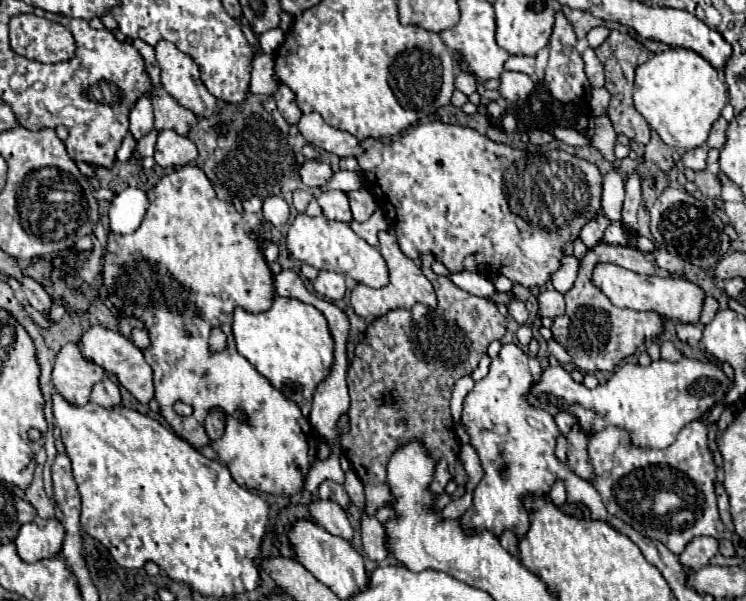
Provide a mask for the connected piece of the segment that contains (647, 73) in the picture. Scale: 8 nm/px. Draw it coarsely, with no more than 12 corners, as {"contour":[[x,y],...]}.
{"contour":[[674,47],[636,69],[634,105],[670,147],[706,143],[718,71]]}

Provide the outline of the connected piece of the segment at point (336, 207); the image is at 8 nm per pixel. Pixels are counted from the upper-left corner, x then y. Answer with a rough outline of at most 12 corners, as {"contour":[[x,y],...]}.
{"contour":[[324,191],[318,197],[328,219],[352,221],[348,193]]}

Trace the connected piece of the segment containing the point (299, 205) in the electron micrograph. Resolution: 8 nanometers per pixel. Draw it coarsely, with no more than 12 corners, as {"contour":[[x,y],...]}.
{"contour":[[308,189],[294,191],[294,207],[306,211],[312,193]]}

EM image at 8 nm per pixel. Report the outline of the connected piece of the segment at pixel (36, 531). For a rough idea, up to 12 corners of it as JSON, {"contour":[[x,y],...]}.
{"contour":[[56,517],[44,527],[24,523],[14,543],[24,561],[58,553],[64,527]]}

